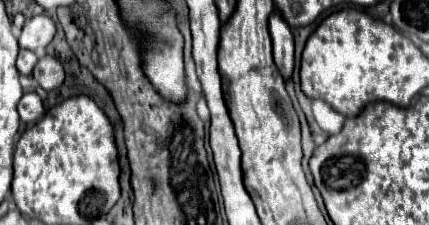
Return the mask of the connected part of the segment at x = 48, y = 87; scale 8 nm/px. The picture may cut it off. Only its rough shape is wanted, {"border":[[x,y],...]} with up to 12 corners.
{"border":[[43,55],[33,69],[33,79],[45,91],[61,87],[63,65]]}

